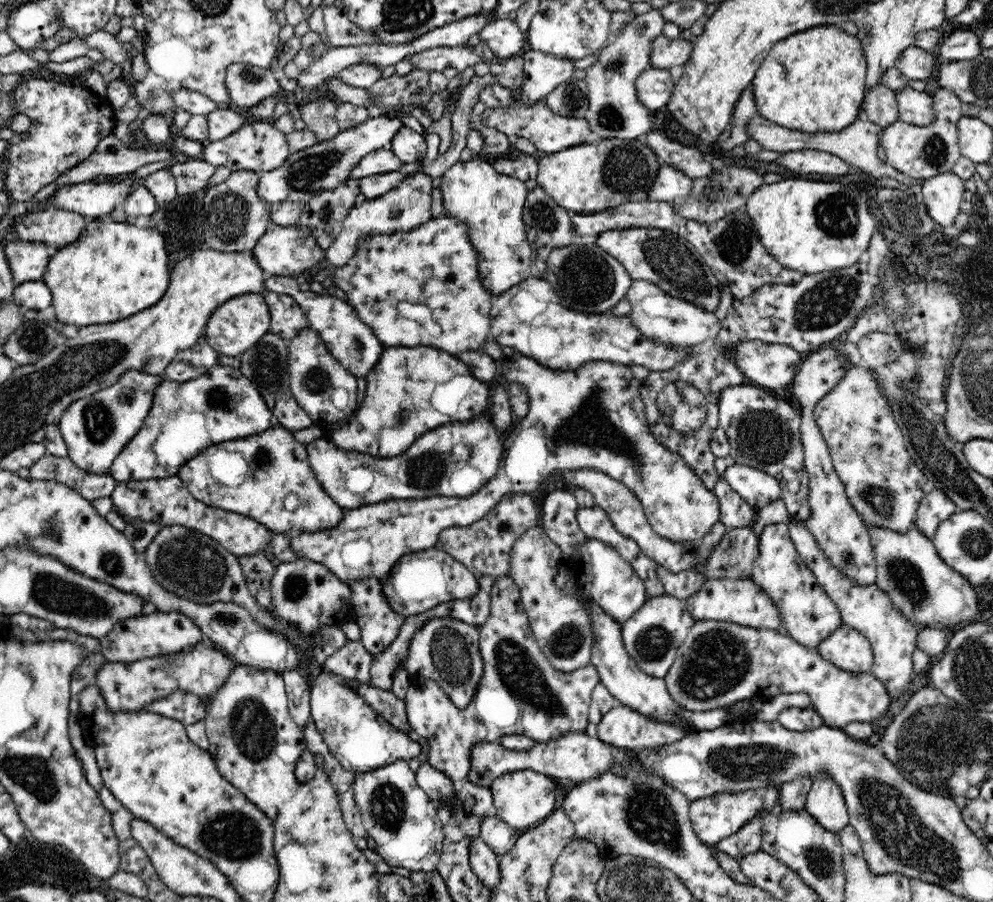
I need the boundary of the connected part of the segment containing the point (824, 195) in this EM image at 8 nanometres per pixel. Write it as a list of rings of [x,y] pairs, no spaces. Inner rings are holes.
[[[782,179],[779,182],[764,183],[757,188],[743,208],[754,221],[760,242],[782,266],[803,274],[818,274],[824,271],[848,268],[860,260],[866,252],[868,242],[876,230],[876,222],[868,212],[866,200],[846,186],[835,182],[811,179]]]

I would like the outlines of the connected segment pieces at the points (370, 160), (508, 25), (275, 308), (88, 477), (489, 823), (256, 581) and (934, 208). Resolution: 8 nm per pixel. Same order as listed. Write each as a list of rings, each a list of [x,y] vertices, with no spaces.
[[[380,149],[369,152],[352,170],[352,178],[364,178],[399,170],[405,175],[420,170],[422,164],[403,163],[392,150]]]
[[[508,18],[493,20],[479,32],[480,38],[488,44],[496,60],[515,56],[526,44],[526,34],[515,21]]]
[[[265,287],[261,292],[270,313],[269,331],[289,340],[302,328],[309,326],[308,319],[292,296],[272,292]]]
[[[48,453],[30,469],[34,480],[53,480],[78,492],[85,500],[110,497],[117,483],[110,473],[94,474],[77,468],[68,456],[58,457]]]
[[[497,814],[482,817],[479,836],[490,848],[493,848],[497,855],[510,850],[514,840],[519,836],[518,834],[520,834],[518,828],[506,824]]]
[[[258,554],[252,558],[240,558],[239,564],[244,571],[250,594],[258,601],[258,604],[274,613],[270,583],[277,567],[272,565],[269,556],[265,554]]]
[[[952,171],[932,176],[921,184],[922,201],[929,218],[947,234],[953,232],[962,210],[960,202],[964,189],[965,181]]]

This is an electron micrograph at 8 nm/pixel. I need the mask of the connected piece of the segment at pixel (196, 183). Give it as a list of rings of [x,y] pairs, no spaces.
[[[185,158],[183,163],[177,163],[176,165],[169,168],[171,173],[174,175],[176,183],[176,195],[185,195],[195,193],[200,190],[205,190],[208,186],[208,180],[210,176],[214,174],[214,165],[208,164],[203,158]]]

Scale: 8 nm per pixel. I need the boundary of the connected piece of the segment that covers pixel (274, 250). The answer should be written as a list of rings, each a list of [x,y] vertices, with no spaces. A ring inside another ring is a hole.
[[[298,224],[276,225],[272,230],[266,231],[260,240],[257,240],[252,250],[254,258],[262,267],[263,272],[272,275],[292,276],[296,279],[300,274],[310,276],[319,274],[321,268],[326,264],[325,249],[318,244],[311,232],[310,227],[302,227]]]

